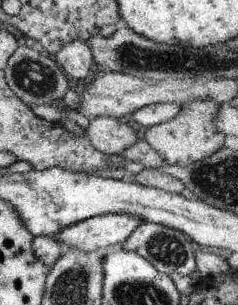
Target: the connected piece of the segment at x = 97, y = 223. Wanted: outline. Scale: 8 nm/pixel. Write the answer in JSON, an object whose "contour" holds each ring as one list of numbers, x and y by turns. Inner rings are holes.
{"contour":[[107,213,68,226,53,238,67,248,73,247,81,252,89,252,104,249,112,244,122,245,142,223,139,217,125,213]]}

